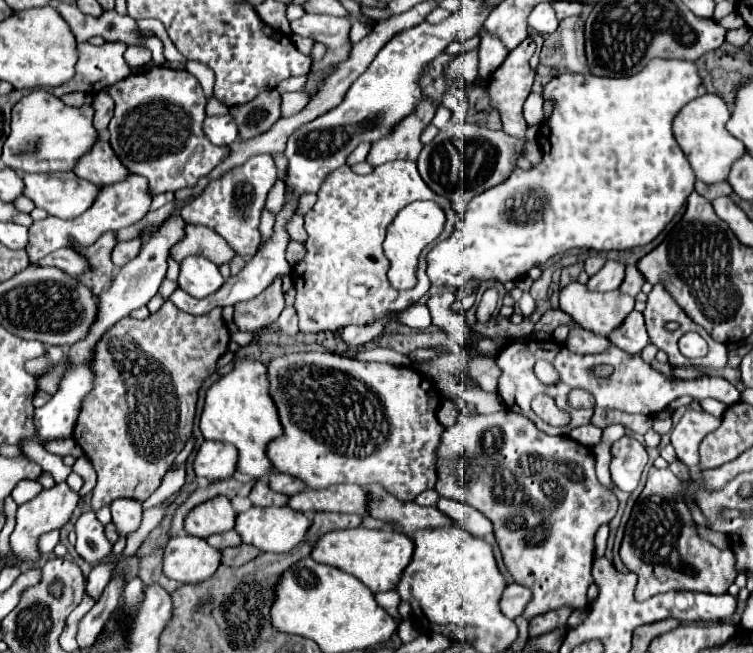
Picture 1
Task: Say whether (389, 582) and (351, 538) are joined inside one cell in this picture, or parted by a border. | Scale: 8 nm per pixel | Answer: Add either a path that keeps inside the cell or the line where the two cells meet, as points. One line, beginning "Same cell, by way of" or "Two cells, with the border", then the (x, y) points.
Same cell, by way of (368, 564)

